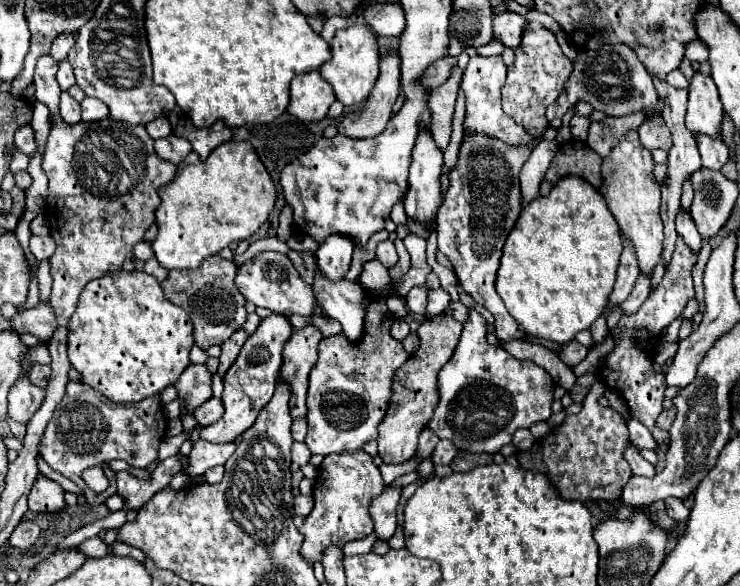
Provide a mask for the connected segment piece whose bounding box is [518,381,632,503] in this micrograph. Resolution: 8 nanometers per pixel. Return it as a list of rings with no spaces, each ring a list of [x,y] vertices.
[[[596,381],[584,397],[582,411],[578,415],[568,415],[560,427],[552,429],[542,439],[536,439],[526,455],[518,453],[520,467],[544,473],[558,489],[562,499],[582,503],[596,499],[616,501],[632,477],[630,465],[624,459],[624,451],[630,443],[628,427],[618,411],[598,403],[598,397],[604,393],[604,389],[606,385]]]

